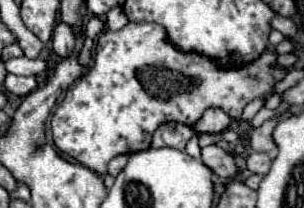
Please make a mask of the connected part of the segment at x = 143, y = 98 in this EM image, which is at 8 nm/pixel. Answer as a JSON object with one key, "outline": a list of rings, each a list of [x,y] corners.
{"outline":[[[130,22],[118,32],[106,30],[94,50],[94,66],[82,76],[68,92],[62,104],[52,116],[52,138],[56,148],[64,154],[72,156],[80,164],[88,166],[96,174],[106,174],[106,164],[118,154],[130,154],[138,150],[150,148],[150,140],[154,130],[164,122],[180,122],[186,126],[194,126],[204,110],[216,106],[222,108],[232,118],[240,118],[242,110],[254,98],[268,98],[268,92],[262,92],[260,82],[274,78],[274,82],[286,76],[286,70],[276,66],[276,52],[268,48],[260,58],[248,62],[244,66],[218,66],[214,58],[206,58],[204,54],[182,54],[176,46],[166,42],[166,30],[158,24],[134,24]]]}

